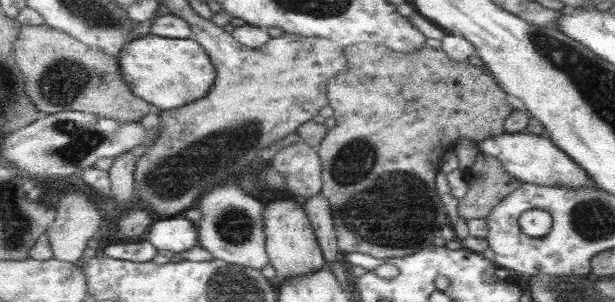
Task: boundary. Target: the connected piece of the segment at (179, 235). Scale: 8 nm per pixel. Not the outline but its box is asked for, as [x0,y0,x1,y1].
[146,215,197,253]

